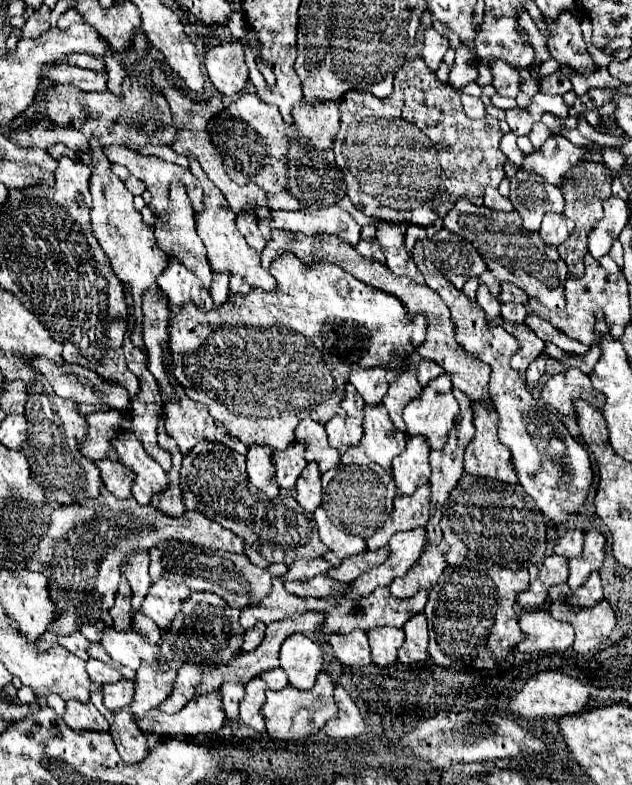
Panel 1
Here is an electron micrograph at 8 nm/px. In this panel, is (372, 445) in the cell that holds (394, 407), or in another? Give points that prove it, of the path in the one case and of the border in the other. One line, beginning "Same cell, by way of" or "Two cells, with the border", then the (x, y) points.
Two cells, with the border (382, 404), (386, 407), (387, 413), (389, 414), (391, 421), (393, 421), (393, 425), (399, 431), (405, 433)

